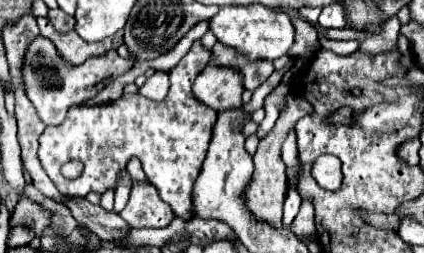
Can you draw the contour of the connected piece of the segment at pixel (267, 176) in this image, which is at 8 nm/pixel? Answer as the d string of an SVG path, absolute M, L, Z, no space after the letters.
M289 94L285 98L285 108L279 114L273 130L265 138L261 138L257 152L255 152L255 172L253 172L251 182L247 184L247 188L243 192L243 198L245 198L245 204L247 204L249 212L253 214L253 218L259 220L259 222L267 222L273 228L283 226L281 216L283 216L283 200L285 200L285 192L287 192L287 176L285 176L285 164L281 160L281 146L283 146L289 130L295 126L295 122L299 118L307 116L309 110L311 110L311 106L309 106L307 100Z

